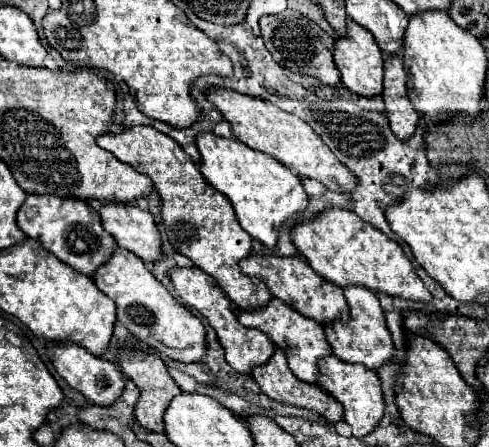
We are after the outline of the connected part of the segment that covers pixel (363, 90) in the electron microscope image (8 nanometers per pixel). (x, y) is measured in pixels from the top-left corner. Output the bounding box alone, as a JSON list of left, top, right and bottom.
[333,18,385,96]

